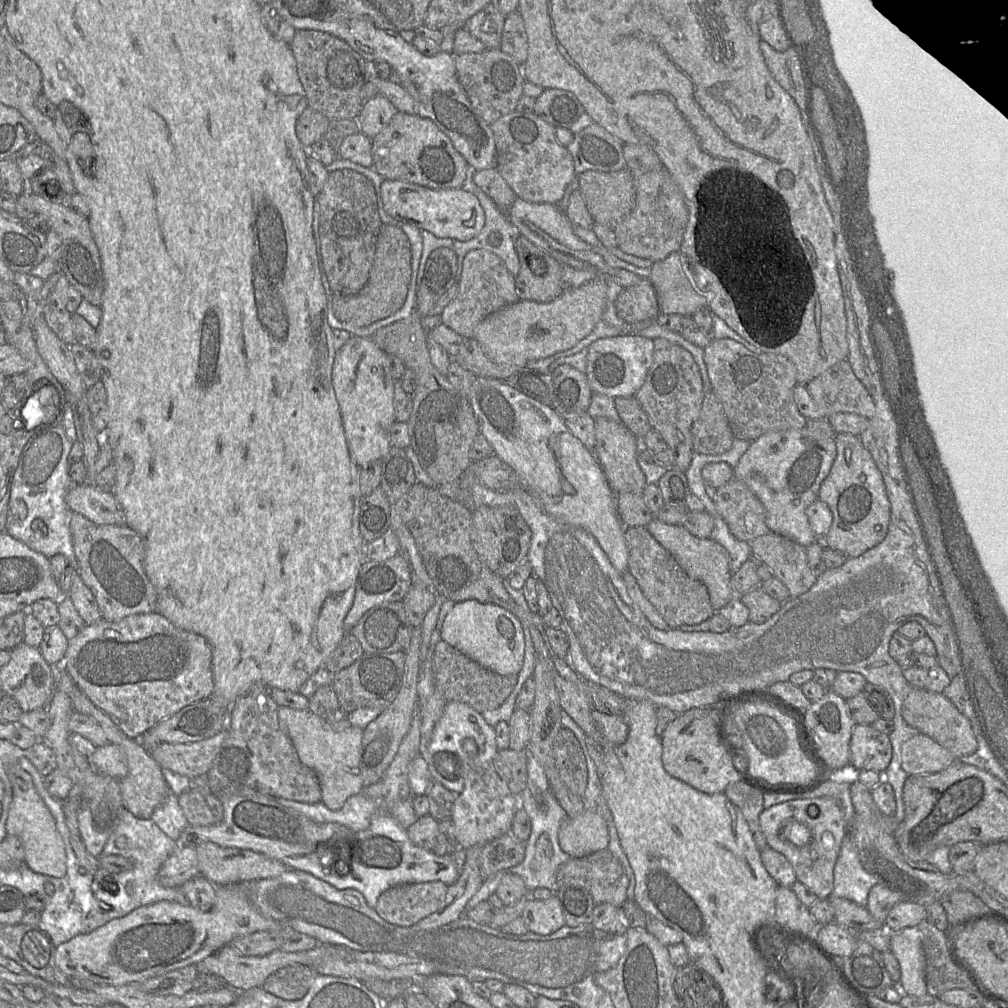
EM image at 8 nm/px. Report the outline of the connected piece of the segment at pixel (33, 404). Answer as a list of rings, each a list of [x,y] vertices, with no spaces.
[[[44,385],[32,393],[20,410],[26,430],[52,424],[60,415],[60,395],[51,385]]]

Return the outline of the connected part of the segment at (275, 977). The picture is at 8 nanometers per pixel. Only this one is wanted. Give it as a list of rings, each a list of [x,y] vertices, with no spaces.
[[[290,965],[268,976],[261,987],[284,1000],[300,1000],[317,975],[319,974],[308,966]]]

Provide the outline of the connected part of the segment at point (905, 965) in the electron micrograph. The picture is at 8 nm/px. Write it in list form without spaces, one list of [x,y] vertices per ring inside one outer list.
[[[913,926],[891,932],[890,949],[900,966],[898,987],[903,994],[915,996],[927,994],[925,956],[919,928]]]

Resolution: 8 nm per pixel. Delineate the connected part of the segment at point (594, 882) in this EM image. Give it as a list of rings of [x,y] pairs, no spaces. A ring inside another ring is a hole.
[[[607,848],[583,857],[571,857],[567,862],[562,863],[556,870],[556,882],[559,887],[583,887],[590,893],[595,905],[608,903],[621,907],[627,900],[629,878],[619,860]]]

